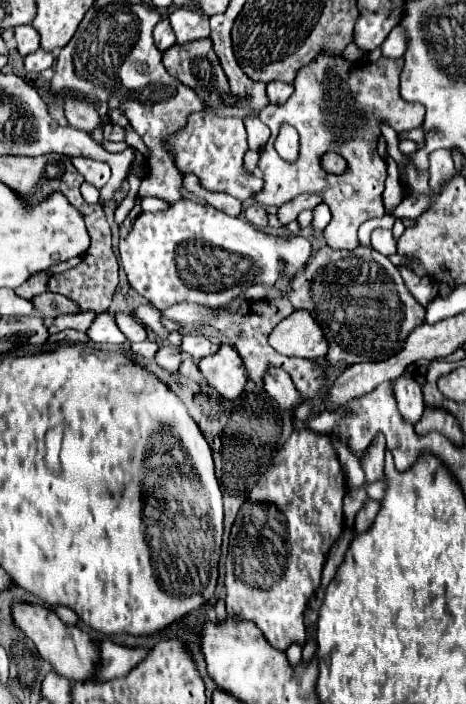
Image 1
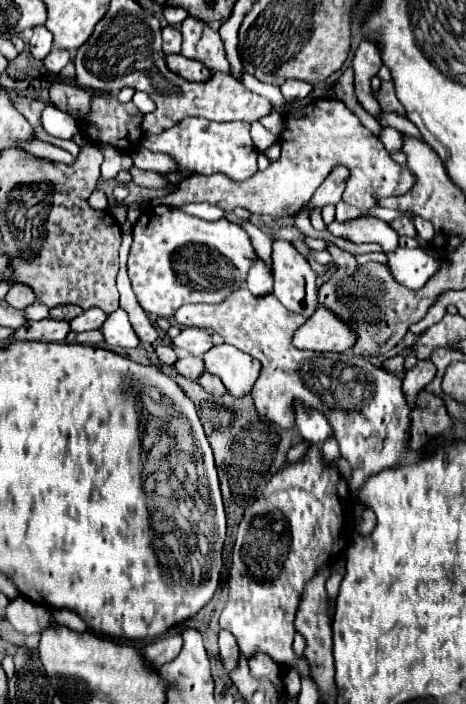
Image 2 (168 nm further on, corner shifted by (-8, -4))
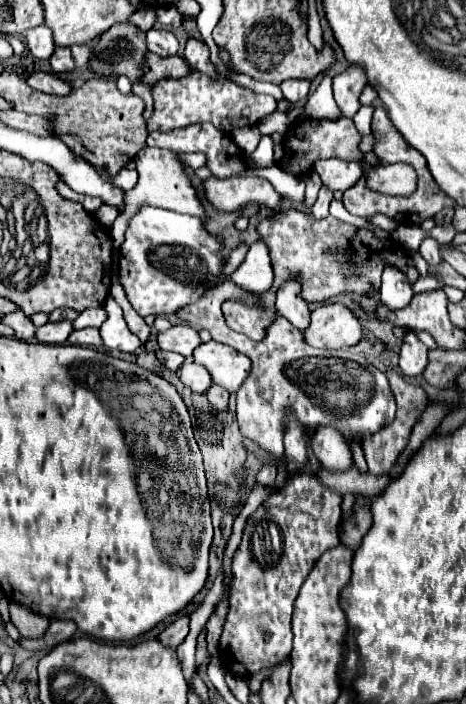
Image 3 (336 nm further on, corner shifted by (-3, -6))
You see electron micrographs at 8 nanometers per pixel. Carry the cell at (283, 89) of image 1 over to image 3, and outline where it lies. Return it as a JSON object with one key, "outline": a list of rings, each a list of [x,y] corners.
{"outline":[[[289,79],[289,81],[281,83],[281,89],[283,89],[283,95],[287,101],[297,103],[297,101],[307,99],[309,85],[311,85],[311,81],[307,81],[307,79]]]}

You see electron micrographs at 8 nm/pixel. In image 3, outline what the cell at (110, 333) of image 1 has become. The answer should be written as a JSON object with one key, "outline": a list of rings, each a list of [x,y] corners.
{"outline":[[[111,295],[105,299],[103,307],[107,311],[107,321],[101,327],[101,337],[103,337],[105,347],[133,353],[141,345],[141,341],[129,331],[125,319],[123,319],[121,307],[117,305],[117,301]]]}

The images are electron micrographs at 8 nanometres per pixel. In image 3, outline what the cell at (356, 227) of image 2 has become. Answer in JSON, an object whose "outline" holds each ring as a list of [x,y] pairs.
{"outline":[[[257,241],[249,247],[249,253],[247,253],[245,261],[231,275],[231,279],[237,287],[253,291],[253,293],[261,293],[261,291],[267,291],[271,287],[273,269],[265,243]]]}

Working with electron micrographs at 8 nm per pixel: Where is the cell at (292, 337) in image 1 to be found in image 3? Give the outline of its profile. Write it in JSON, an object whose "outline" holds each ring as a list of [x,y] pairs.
{"outline":[[[343,303],[319,305],[311,311],[311,325],[305,331],[305,341],[319,349],[341,349],[361,341],[361,323],[355,313]]]}

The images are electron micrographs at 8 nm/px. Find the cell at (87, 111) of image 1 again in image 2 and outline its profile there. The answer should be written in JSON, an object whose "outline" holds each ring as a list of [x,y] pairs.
{"outline":[[[54,83],[50,87],[50,101],[66,111],[68,115],[76,117],[76,119],[86,119],[90,113],[90,101],[92,95],[88,91],[84,91],[82,87],[76,85],[64,85],[64,83]]]}

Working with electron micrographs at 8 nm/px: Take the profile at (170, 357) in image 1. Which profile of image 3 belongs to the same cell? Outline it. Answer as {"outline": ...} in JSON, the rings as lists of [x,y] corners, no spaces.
{"outline":[[[189,359],[185,361],[183,369],[179,371],[179,377],[181,377],[181,381],[183,381],[191,391],[195,391],[195,393],[207,393],[207,389],[209,389],[211,383],[213,383],[209,371],[207,371],[205,367],[189,361]]]}

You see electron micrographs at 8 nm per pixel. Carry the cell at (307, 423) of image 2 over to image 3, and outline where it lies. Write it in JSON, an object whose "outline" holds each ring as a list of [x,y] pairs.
{"outline":[[[319,427],[315,435],[311,435],[311,449],[321,461],[323,469],[347,471],[353,467],[353,457],[343,433],[333,427]]]}

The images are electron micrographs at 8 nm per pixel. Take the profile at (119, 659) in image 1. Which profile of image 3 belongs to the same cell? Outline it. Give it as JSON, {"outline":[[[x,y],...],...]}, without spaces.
{"outline":[[[189,615],[175,619],[159,637],[161,637],[161,641],[165,641],[165,645],[177,649],[181,645],[181,641],[187,637],[187,633],[189,633]]]}

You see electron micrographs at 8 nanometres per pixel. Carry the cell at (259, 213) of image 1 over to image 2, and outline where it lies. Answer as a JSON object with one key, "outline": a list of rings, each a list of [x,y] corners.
{"outline":[[[274,241],[274,295],[290,311],[308,317],[316,309],[316,273],[290,241]]]}

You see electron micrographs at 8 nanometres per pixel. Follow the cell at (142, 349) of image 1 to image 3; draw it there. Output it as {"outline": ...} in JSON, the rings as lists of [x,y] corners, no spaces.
{"outline":[[[157,351],[157,359],[169,369],[169,371],[179,371],[185,357],[181,357],[179,353],[169,353],[169,351]]]}

